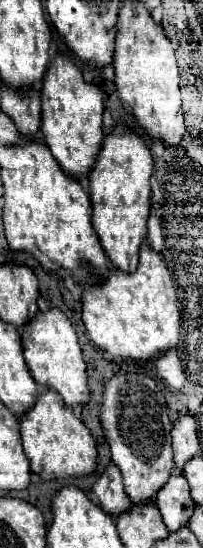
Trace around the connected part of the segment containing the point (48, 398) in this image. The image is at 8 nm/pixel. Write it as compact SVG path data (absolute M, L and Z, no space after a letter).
M55 391L39 395L37 405L21 417L21 437L25 453L31 461L31 471L43 481L57 481L69 477L87 477L97 471L97 445L89 429L67 409Z

